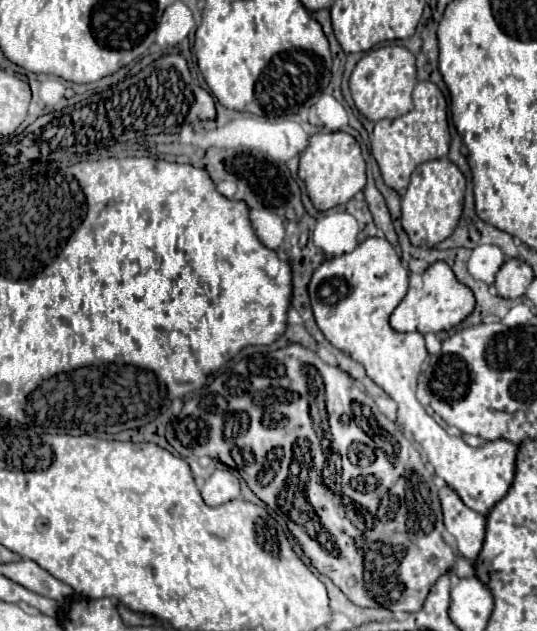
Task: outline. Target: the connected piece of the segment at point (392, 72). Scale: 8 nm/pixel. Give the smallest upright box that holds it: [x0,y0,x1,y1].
[350,46,416,122]

